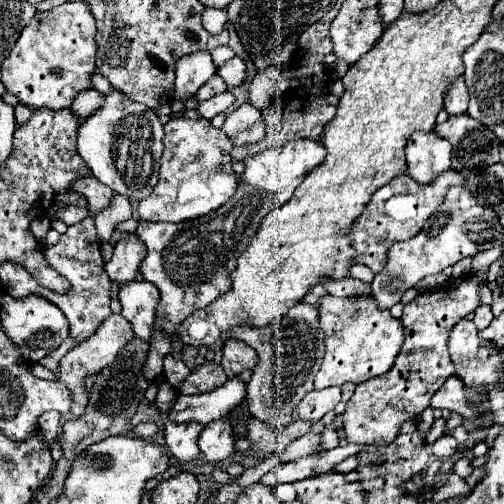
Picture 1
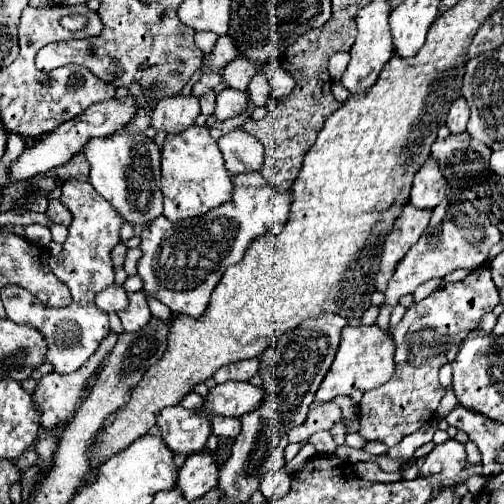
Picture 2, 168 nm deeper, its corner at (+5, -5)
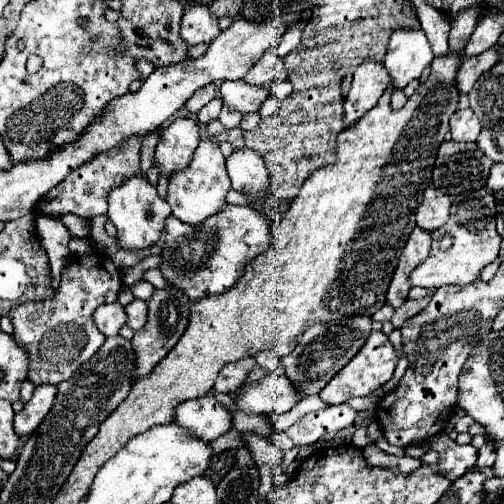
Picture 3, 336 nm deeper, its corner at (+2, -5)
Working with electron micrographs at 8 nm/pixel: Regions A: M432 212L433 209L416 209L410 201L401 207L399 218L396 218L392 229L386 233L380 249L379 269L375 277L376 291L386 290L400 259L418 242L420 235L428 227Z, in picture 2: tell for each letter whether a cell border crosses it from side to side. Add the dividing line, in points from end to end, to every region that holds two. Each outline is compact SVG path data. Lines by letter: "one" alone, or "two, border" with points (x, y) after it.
A: one

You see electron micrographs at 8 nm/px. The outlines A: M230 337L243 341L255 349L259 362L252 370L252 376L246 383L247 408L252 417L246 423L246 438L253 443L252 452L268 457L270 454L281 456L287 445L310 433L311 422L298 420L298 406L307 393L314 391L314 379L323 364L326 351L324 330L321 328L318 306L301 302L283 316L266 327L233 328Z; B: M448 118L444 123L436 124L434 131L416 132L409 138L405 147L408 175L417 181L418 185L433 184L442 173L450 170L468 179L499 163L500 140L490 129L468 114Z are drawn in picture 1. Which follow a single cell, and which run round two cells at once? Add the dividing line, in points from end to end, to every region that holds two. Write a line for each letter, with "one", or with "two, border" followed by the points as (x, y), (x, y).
A: two, border (252, 417), (266, 423), (277, 431), (282, 430), (297, 420)
B: two, border (434, 131), (438, 137), (440, 136), (445, 139), (451, 146), (450, 169)

